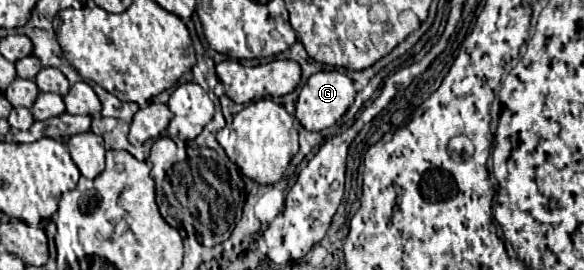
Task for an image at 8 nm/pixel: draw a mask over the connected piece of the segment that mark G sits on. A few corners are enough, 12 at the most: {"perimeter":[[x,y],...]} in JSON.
{"perimeter":[[340,71],[314,73],[296,101],[306,131],[332,127],[356,89]]}

